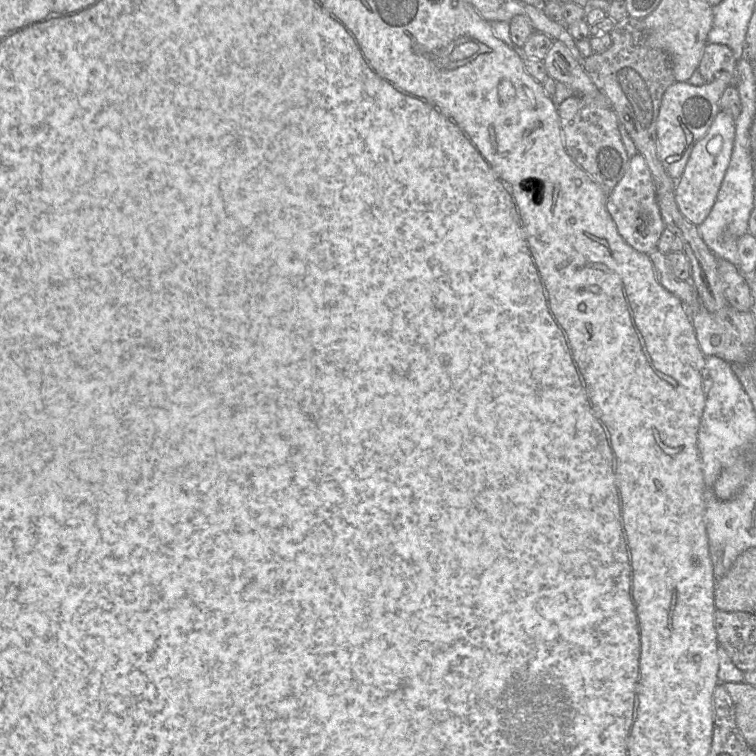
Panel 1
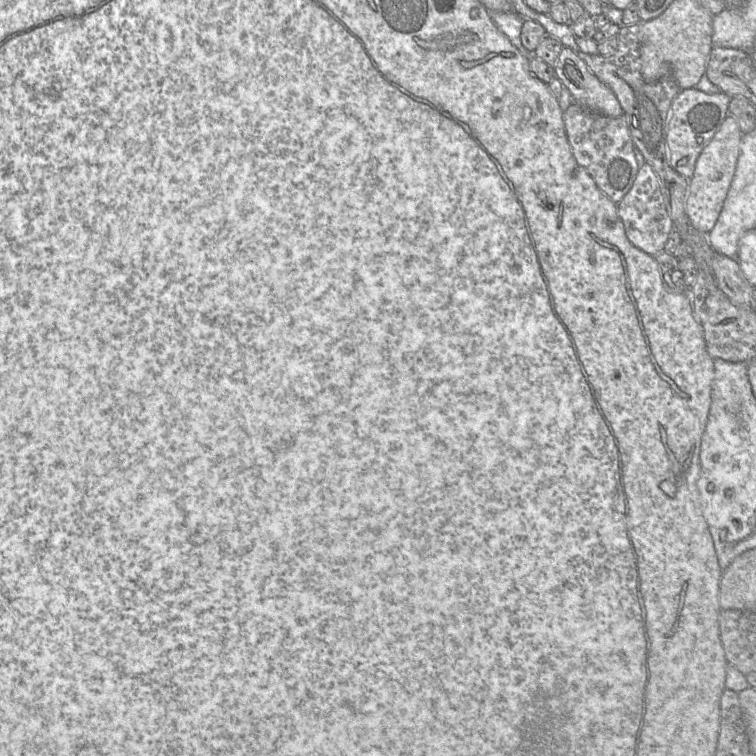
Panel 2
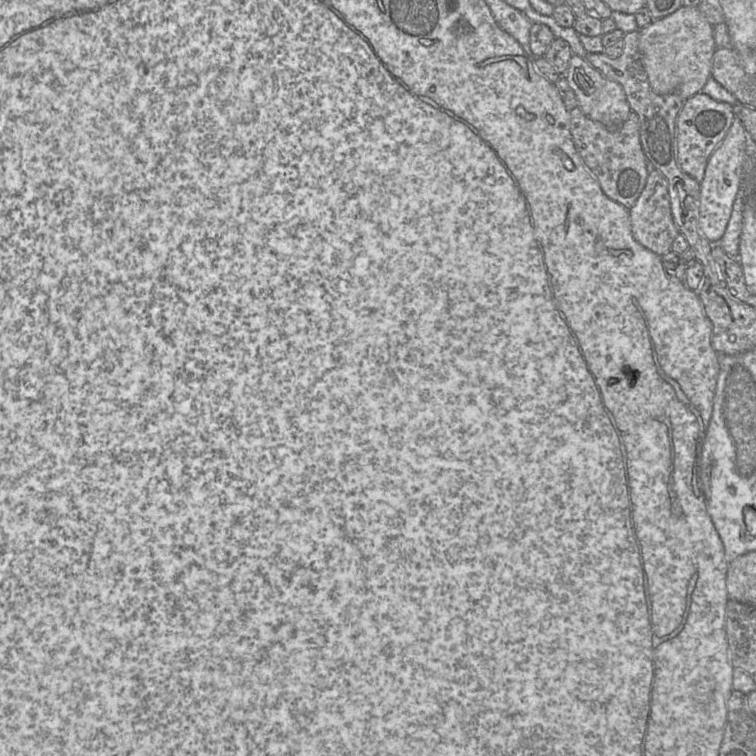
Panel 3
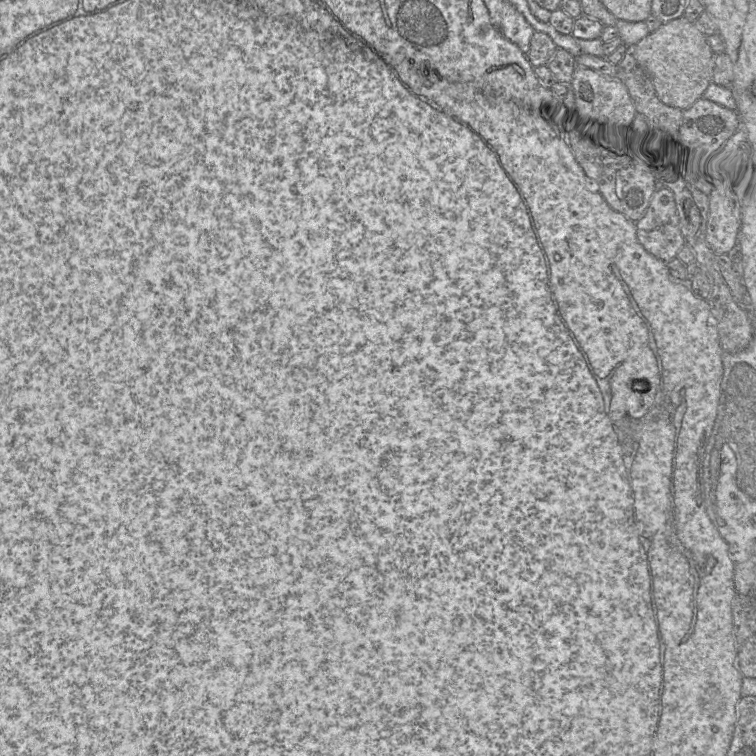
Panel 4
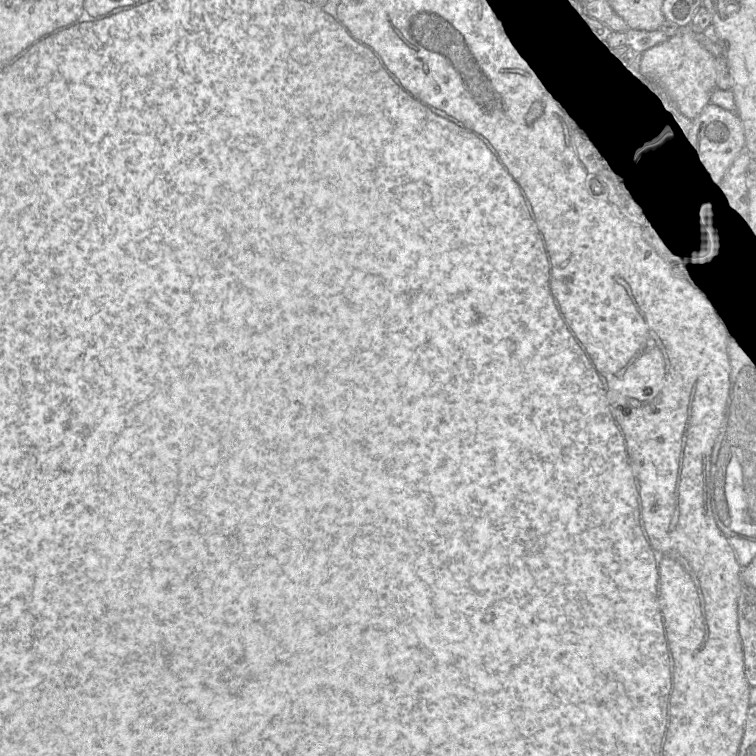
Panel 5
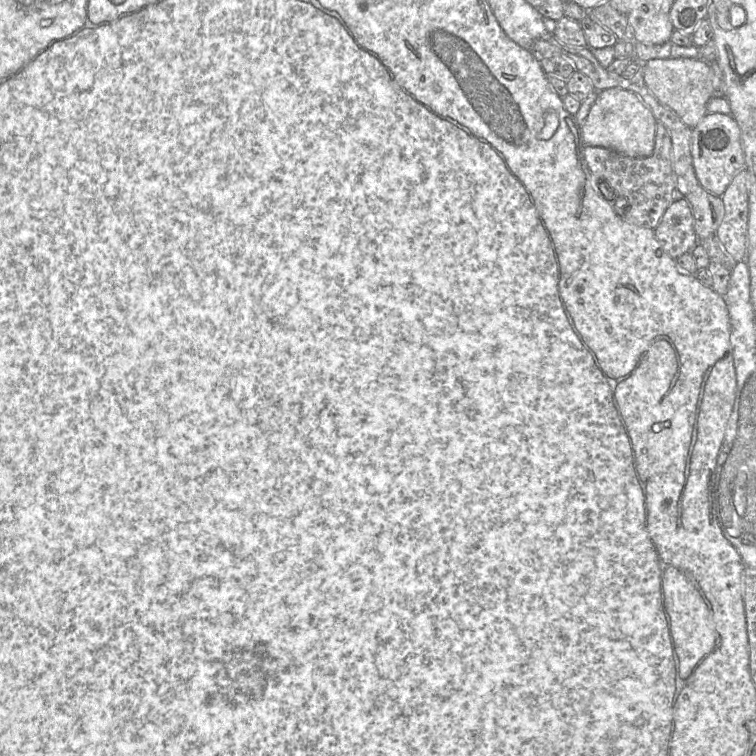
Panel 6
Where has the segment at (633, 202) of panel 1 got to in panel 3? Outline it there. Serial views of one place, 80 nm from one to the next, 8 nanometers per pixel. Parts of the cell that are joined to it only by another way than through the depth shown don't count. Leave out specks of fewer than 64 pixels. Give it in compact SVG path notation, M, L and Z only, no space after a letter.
M650 168L646 184L635 204L629 209L631 232L634 239L652 253L662 256L671 251L671 246L679 233L673 220L668 183L665 177L656 170Z

